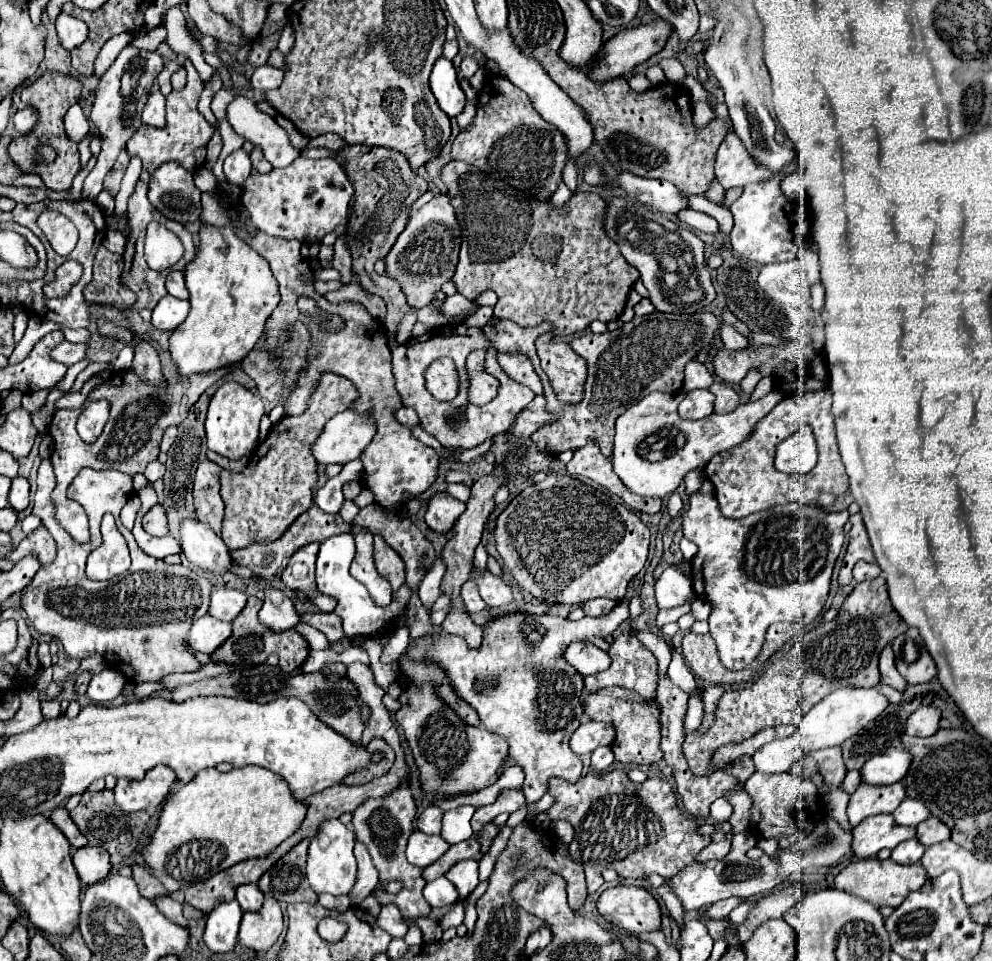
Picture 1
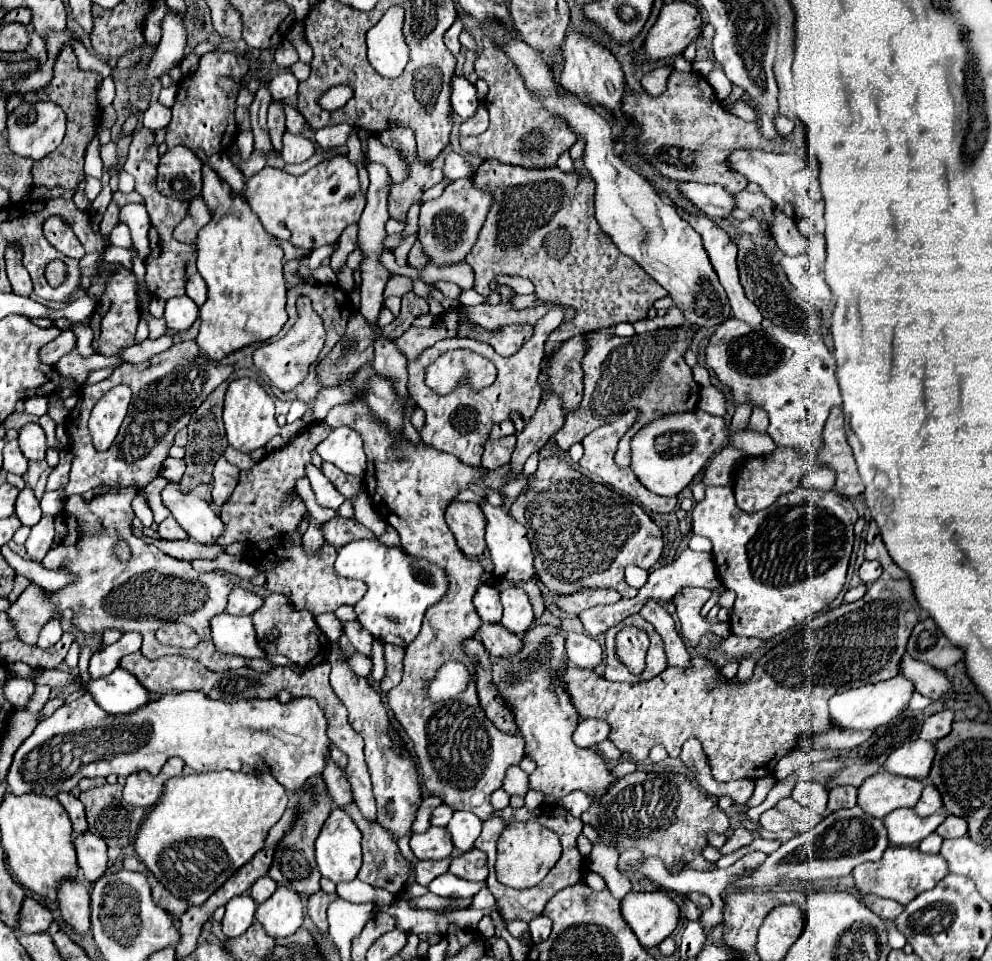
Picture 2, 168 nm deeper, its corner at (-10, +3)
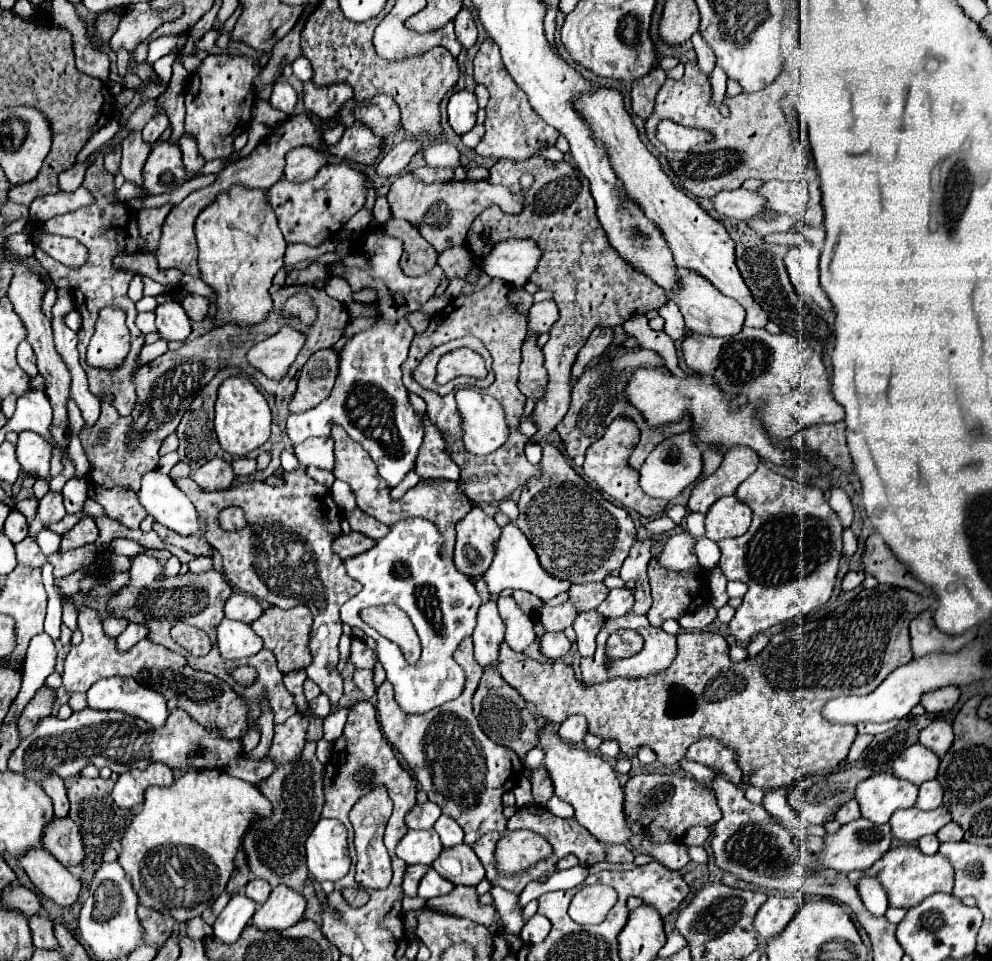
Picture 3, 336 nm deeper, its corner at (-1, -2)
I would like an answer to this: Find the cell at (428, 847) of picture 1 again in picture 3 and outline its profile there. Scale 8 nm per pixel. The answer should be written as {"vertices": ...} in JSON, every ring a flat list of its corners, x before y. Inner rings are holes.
{"vertices":[[409,830,405,838,397,844,397,856,405,860,405,864,431,864,443,846,439,834,435,830]]}

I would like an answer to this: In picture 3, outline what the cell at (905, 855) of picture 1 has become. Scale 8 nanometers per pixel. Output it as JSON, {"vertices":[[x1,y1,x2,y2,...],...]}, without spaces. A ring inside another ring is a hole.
{"vertices":[[923,836,919,838,919,850,927,856,931,854,937,854,937,848,939,848,939,840,935,836]]}

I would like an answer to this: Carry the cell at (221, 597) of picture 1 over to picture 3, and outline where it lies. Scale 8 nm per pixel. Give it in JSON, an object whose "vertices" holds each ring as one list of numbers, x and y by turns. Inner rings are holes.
{"vertices":[[231,594,231,598,225,602,225,616,229,620,241,620,249,624,253,618,259,618,261,614,263,614,263,608,253,596]]}

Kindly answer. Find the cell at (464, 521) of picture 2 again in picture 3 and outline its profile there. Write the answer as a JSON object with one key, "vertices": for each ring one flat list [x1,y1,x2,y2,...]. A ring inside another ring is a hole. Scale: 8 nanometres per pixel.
{"vertices":[[475,506,457,522,457,544,453,558,457,570,467,576,483,574,491,564,499,534,501,528,495,524,495,520]]}

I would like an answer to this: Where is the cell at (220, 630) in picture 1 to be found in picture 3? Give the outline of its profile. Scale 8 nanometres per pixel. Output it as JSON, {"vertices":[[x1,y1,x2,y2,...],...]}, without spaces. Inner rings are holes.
{"vertices":[[223,618,217,626,217,648,223,658,247,658,263,648,263,640,253,634,249,624]]}

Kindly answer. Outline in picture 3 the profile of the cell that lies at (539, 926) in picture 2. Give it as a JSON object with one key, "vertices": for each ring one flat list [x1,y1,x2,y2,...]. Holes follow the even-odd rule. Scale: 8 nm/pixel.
{"vertices":[[535,914,529,922,525,922,525,926,521,930,521,938,525,944,539,944,547,938,549,930,551,930,551,922,545,916]]}

